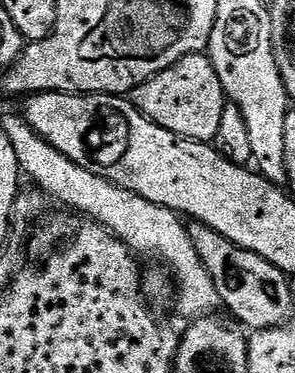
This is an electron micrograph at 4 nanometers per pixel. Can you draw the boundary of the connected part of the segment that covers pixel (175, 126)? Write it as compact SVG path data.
M205 53L185 54L176 64L134 89L132 101L144 117L160 124L160 128L168 128L168 132L176 132L181 138L209 143L217 139L220 116L224 116L224 108L228 105L216 69Z

